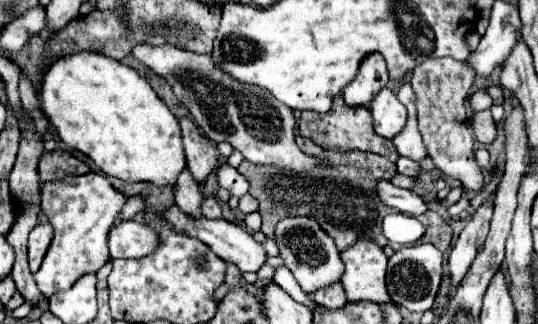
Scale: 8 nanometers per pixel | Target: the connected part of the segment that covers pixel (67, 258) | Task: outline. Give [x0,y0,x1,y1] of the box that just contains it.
[35,171,127,297]

